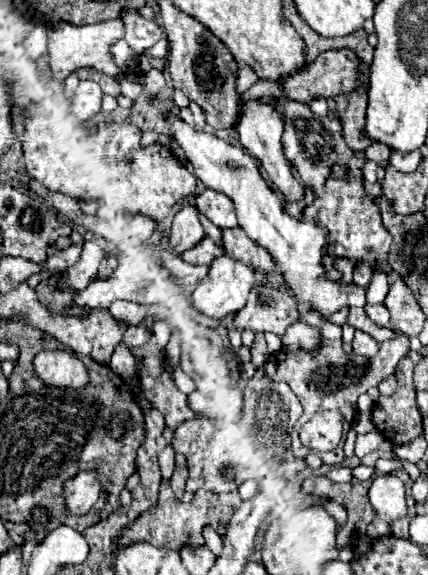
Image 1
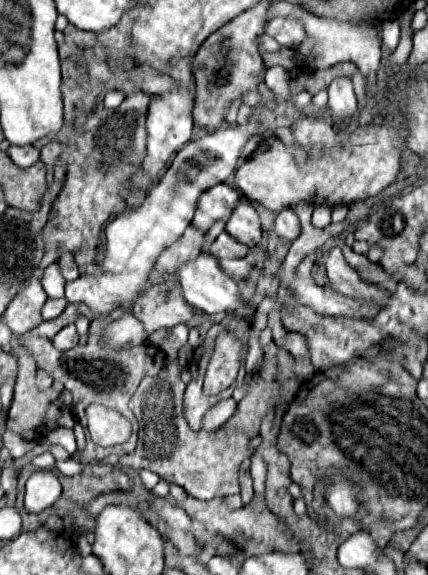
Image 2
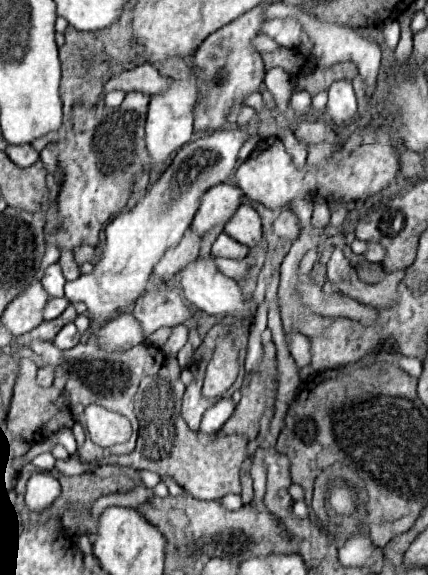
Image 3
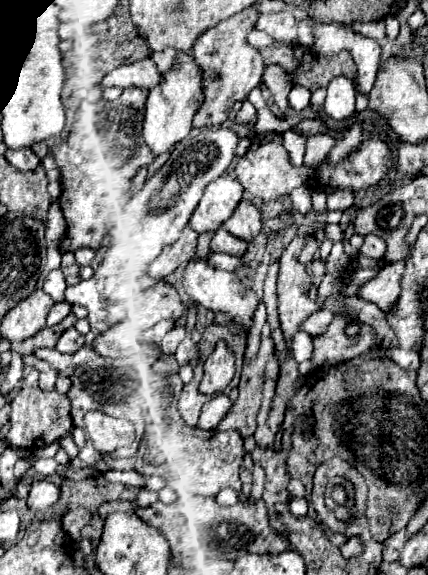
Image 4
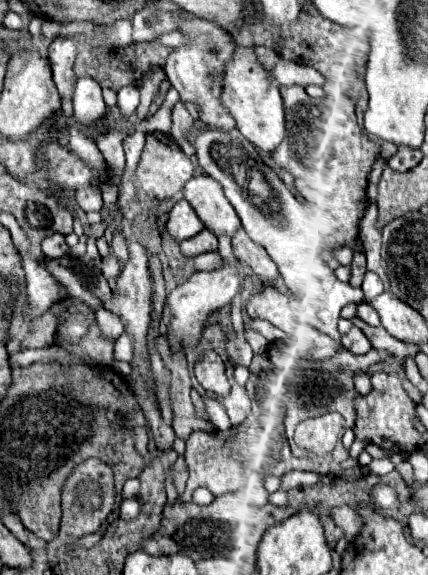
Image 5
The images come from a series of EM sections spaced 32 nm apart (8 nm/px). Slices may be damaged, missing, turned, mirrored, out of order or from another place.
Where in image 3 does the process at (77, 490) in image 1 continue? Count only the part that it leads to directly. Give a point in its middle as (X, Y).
(341, 499)

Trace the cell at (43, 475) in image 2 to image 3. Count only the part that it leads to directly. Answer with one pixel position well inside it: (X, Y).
(43, 489)

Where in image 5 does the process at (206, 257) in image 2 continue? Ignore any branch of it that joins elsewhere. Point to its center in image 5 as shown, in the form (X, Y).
(190, 303)

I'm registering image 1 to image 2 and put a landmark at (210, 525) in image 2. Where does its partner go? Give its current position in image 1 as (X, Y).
(214, 520)

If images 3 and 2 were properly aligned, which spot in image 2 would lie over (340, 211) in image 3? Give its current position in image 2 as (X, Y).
(340, 211)

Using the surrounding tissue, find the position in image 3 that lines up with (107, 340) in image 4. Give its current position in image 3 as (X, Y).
(104, 335)

